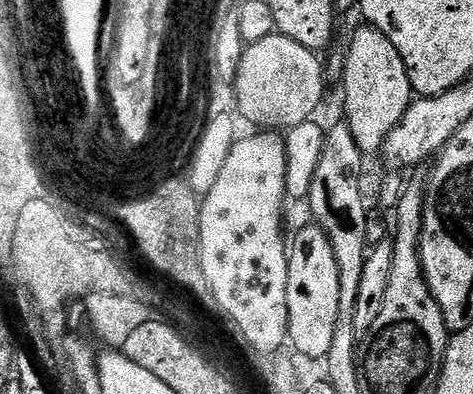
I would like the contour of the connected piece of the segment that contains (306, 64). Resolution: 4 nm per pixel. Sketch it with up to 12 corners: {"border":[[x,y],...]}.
{"border":[[278,34],[243,49],[238,115],[290,130],[316,115],[325,68]]}

